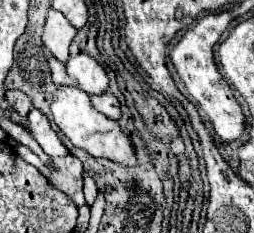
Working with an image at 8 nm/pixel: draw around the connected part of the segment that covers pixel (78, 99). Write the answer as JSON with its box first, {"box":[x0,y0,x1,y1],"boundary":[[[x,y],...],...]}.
{"box":[51,87,137,167],"boundary":[[[61,87],[51,103],[51,113],[53,113],[53,121],[59,125],[59,129],[67,135],[67,139],[79,147],[85,149],[87,153],[95,155],[95,157],[105,157],[111,159],[115,163],[121,163],[125,167],[135,167],[137,165],[137,157],[135,157],[135,147],[131,137],[119,127],[117,121],[107,119],[103,113],[99,113],[91,101],[89,95],[77,87]]]}

